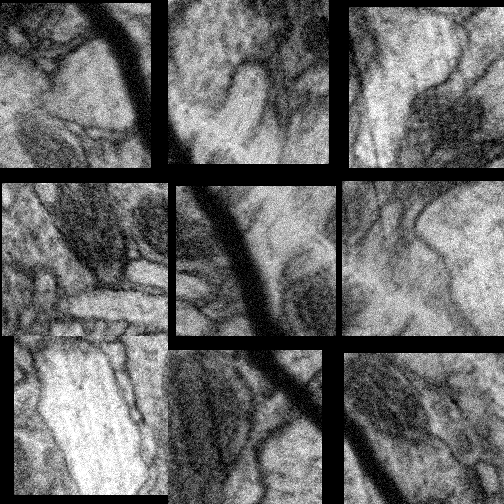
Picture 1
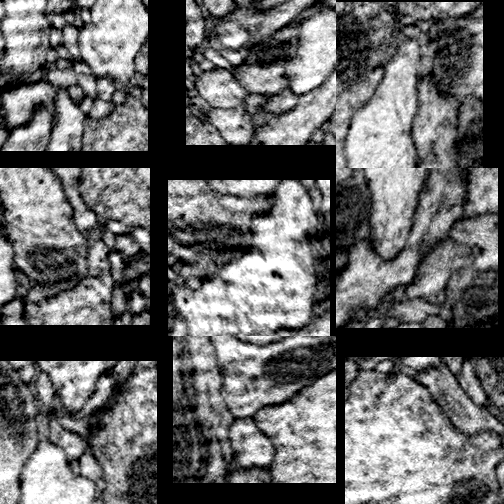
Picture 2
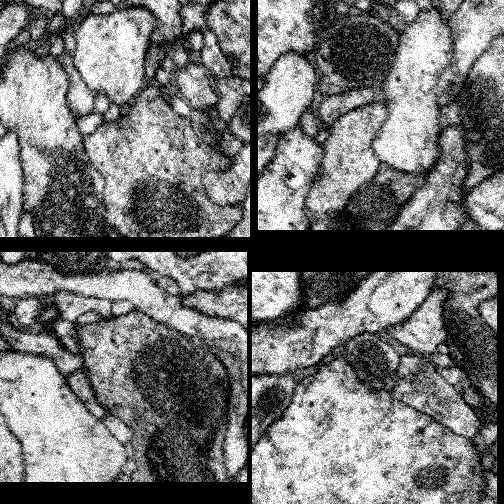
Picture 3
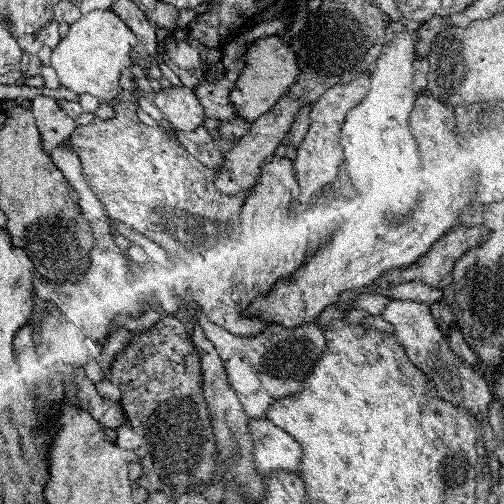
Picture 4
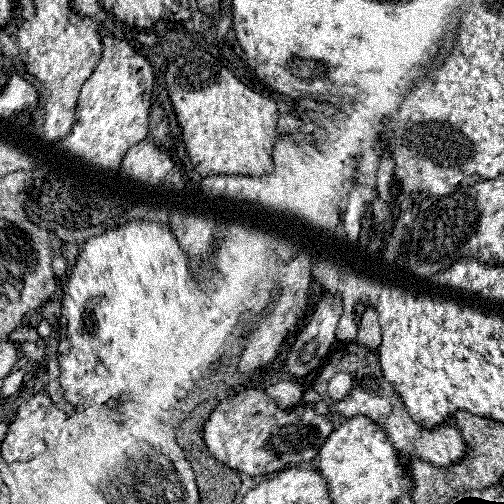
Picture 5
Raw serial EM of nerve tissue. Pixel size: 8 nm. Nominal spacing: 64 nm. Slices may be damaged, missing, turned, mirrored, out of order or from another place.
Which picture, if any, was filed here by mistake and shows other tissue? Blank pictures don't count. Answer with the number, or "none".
5

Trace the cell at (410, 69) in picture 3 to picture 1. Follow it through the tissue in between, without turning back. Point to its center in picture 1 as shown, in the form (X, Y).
(422, 47)

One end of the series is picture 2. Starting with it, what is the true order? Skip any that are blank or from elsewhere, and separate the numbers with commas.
2, 4, 3, 1

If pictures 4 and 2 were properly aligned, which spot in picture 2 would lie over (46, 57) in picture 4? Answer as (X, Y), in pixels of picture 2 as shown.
(70, 38)

